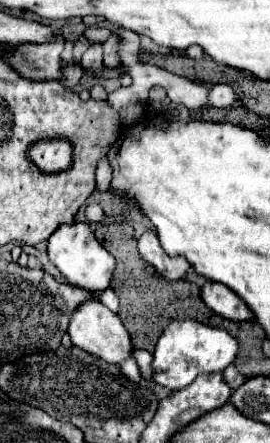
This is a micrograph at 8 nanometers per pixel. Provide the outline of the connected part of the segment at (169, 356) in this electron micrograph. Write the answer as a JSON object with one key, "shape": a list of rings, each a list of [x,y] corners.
{"shape":[[[173,319],[165,333],[161,333],[157,347],[153,351],[153,381],[177,391],[187,387],[201,373],[221,373],[225,371],[237,355],[237,341],[219,327],[199,323],[195,319]]]}

